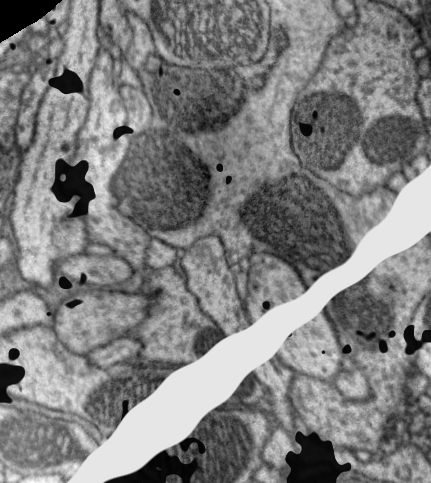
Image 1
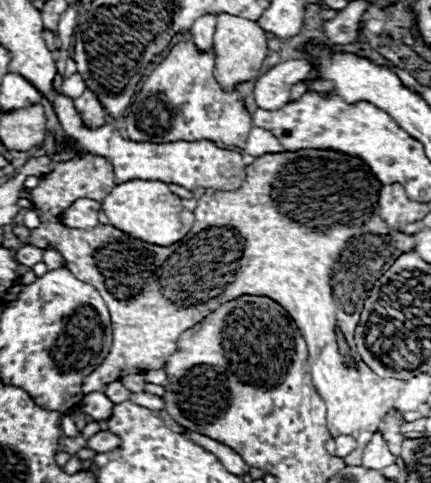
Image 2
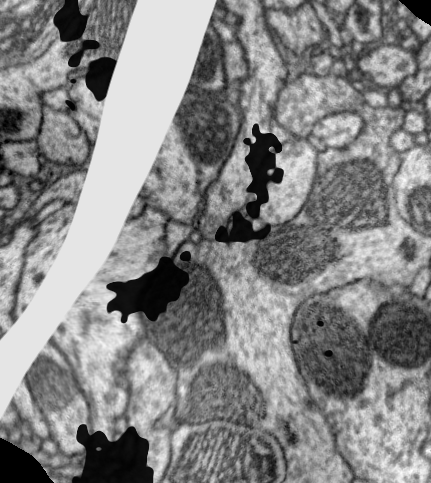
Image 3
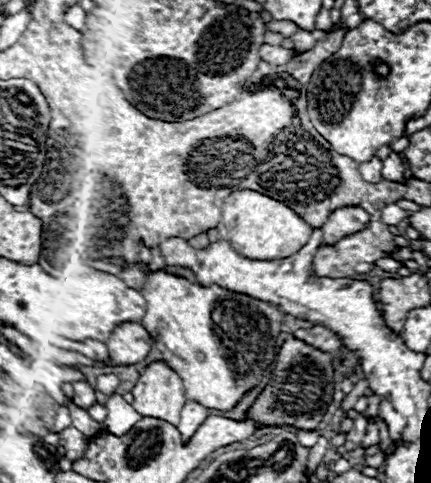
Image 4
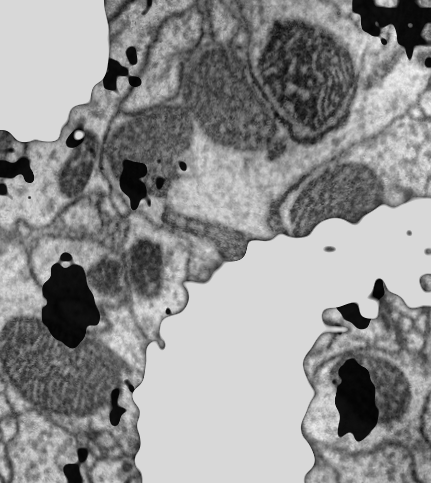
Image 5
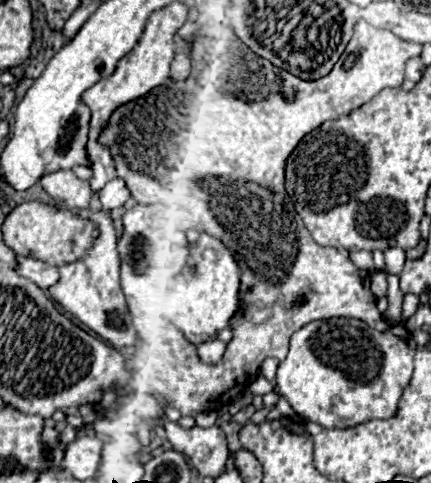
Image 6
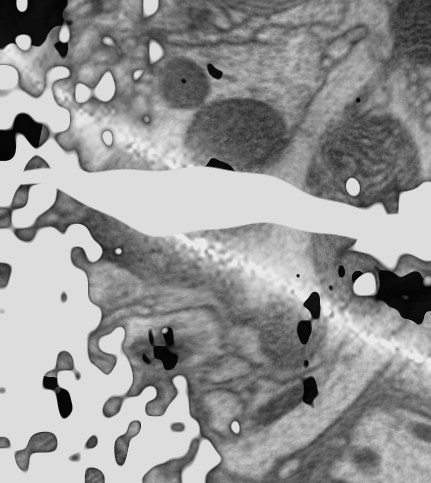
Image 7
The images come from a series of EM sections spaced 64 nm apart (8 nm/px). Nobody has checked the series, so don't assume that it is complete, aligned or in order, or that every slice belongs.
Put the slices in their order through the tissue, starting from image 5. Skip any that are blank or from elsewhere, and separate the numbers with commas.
5, 7, 6, 1, 2, 3, 4

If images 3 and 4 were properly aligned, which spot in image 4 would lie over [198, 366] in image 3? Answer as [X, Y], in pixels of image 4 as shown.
[55, 210]

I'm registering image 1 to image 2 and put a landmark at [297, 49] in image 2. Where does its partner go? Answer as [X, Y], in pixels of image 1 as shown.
[42, 274]

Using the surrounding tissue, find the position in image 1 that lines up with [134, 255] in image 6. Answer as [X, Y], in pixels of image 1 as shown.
[200, 288]

